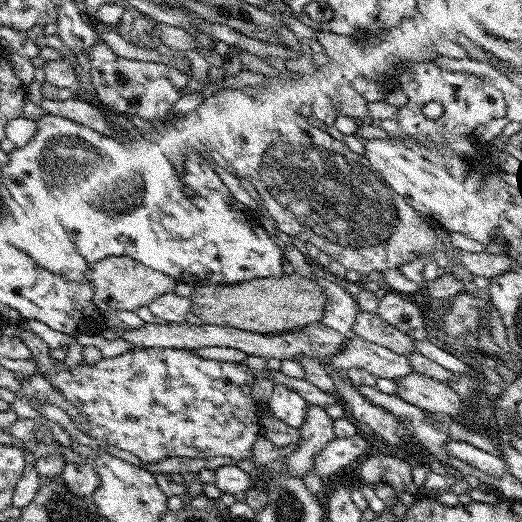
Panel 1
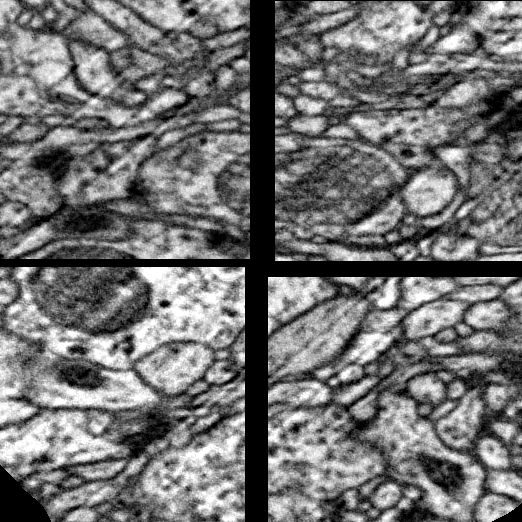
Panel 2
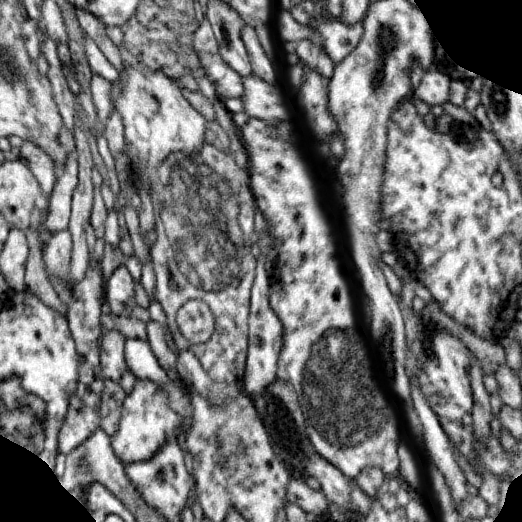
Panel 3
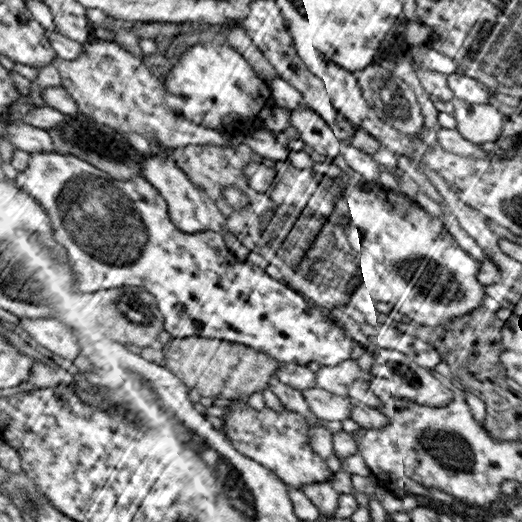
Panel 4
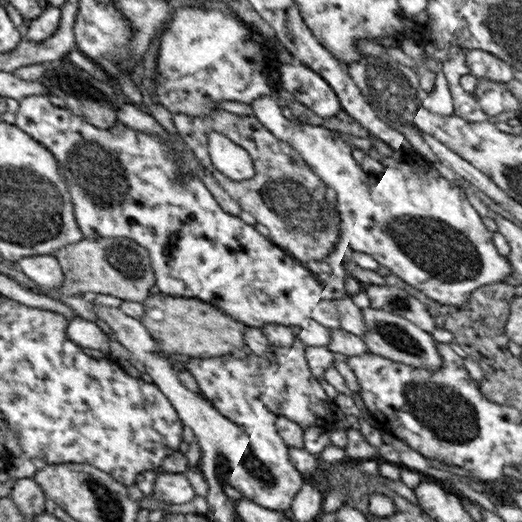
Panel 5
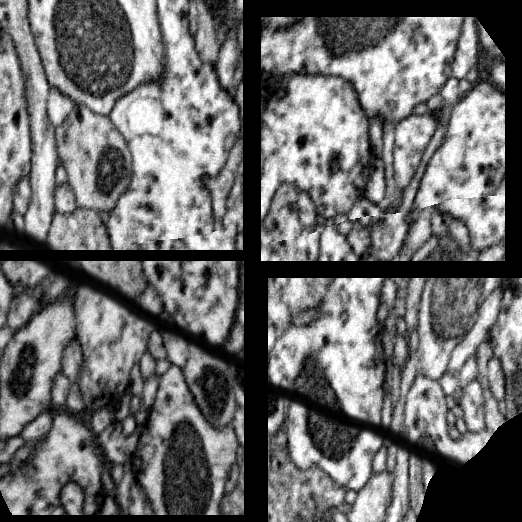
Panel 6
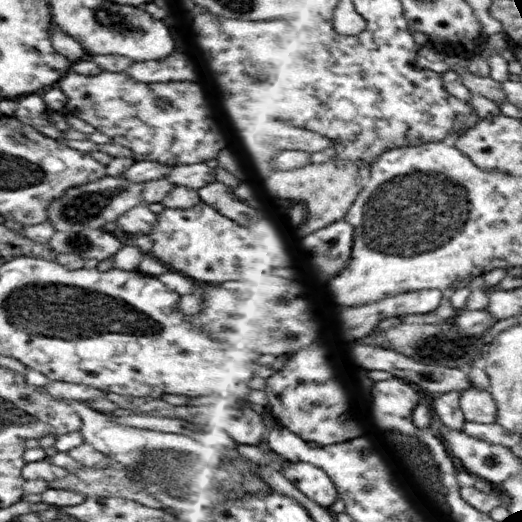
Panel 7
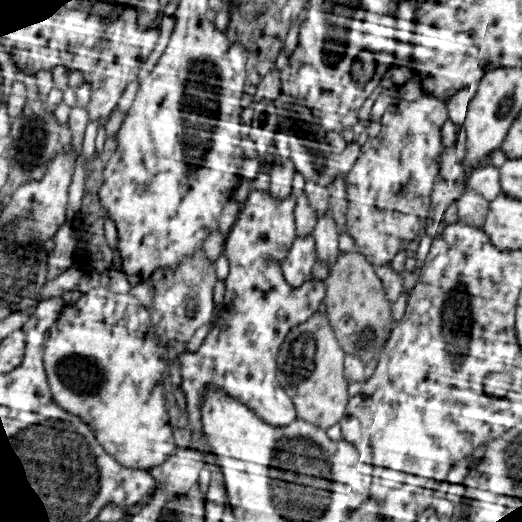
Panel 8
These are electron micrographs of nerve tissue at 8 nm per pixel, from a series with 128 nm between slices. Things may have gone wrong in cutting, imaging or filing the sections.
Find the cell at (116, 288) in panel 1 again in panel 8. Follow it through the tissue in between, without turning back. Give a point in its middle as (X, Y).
(310, 365)

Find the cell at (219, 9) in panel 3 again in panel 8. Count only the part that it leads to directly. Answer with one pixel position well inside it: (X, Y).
(310, 153)

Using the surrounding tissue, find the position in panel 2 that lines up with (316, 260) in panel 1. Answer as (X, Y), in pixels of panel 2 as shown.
(349, 247)

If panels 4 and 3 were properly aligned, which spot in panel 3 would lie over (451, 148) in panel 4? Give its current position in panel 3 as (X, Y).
(49, 184)

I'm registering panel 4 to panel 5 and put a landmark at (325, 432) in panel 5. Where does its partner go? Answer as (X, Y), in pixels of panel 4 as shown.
(331, 497)

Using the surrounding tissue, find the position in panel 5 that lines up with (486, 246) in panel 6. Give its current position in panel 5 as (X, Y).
(388, 20)

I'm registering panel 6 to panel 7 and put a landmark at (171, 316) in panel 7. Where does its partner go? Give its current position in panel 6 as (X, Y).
(303, 318)

